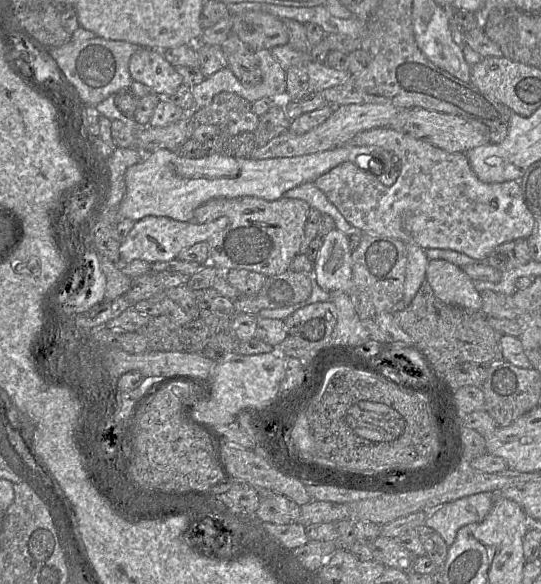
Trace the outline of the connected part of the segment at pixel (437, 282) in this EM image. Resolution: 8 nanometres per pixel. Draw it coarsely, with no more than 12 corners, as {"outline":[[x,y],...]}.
{"outline":[[429,259],[426,280],[442,302],[481,310],[480,293],[457,265]]}

